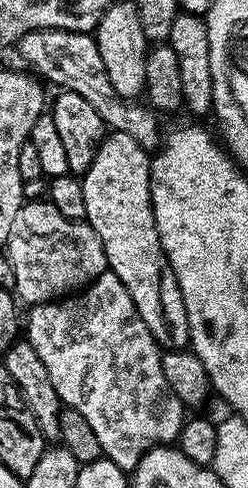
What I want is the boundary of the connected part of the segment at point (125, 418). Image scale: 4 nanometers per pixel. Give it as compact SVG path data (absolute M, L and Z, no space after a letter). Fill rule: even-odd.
M107 268L84 290L74 292L64 298L58 298L56 302L41 302L38 306L29 306L27 312L29 312L27 340L31 344L31 348L35 348L35 352L39 352L39 360L43 360L43 365L47 367L47 376L51 376L51 384L55 384L55 392L61 398L62 403L68 409L79 412L79 416L84 416L87 424L91 424L95 436L99 439L101 453L104 457L119 464L119 468L132 472L137 469L141 455L146 450L156 445L168 446L176 443L181 426L187 419L187 407L179 400L179 396L175 396L175 392L171 392L171 384L167 384L167 376L163 376L162 347L158 346L155 336L151 336L147 324L143 324L143 316L139 316L139 312L135 308L135 300L131 300L131 292L127 292L127 288L123 284L123 280L119 280L119 276L115 276L112 270Z

